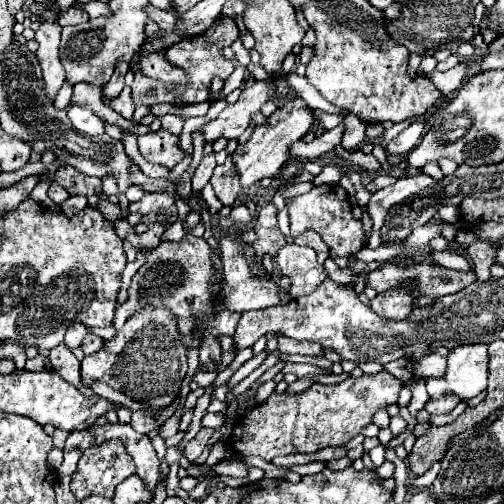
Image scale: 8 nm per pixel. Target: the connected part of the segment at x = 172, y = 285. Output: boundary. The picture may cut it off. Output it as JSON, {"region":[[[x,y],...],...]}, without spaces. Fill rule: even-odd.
{"region":[[[186,234],[180,242],[162,242],[158,248],[148,252],[146,264],[134,274],[130,290],[128,290],[130,294],[128,300],[116,310],[114,328],[120,328],[124,320],[128,320],[128,316],[132,316],[136,308],[140,308],[140,304],[156,304],[156,306],[172,308],[172,312],[176,312],[178,324],[180,324],[180,336],[186,348],[190,348],[190,342],[192,342],[192,334],[190,334],[192,326],[198,326],[202,336],[206,334],[212,334],[216,338],[222,334],[232,336],[240,320],[240,314],[228,312],[222,306],[222,302],[218,302],[218,306],[212,304],[210,292],[208,292],[212,286],[210,280],[222,286],[222,272],[214,274],[214,268],[210,262],[210,246],[206,244],[204,238]],[[204,308],[220,308],[220,310],[204,312]]]}

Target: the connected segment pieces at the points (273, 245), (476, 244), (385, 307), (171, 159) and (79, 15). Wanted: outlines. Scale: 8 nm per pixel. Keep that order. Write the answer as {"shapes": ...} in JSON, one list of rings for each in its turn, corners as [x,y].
{"shapes":[[[[266,204],[264,208],[258,210],[254,218],[254,232],[258,240],[252,246],[258,264],[262,264],[264,256],[274,256],[282,246],[286,246],[286,238],[278,228],[276,216],[278,216],[278,208],[274,204]]],[[[474,240],[472,244],[466,246],[466,254],[474,262],[478,280],[490,278],[490,266],[496,262],[496,250],[498,250],[498,246],[488,244],[486,240]]],[[[404,282],[404,288],[398,288],[398,290],[388,290],[384,294],[378,294],[374,300],[370,300],[370,308],[384,316],[384,318],[390,318],[390,320],[404,320],[412,308],[410,308],[410,302],[412,302],[412,296],[410,292],[406,290],[406,282]]],[[[166,130],[140,136],[138,148],[148,162],[162,164],[166,168],[174,168],[184,158],[184,152],[178,148],[178,136],[172,136]]],[[[68,8],[66,12],[62,12],[62,16],[58,16],[58,24],[60,26],[70,26],[70,24],[82,24],[88,20],[88,14],[80,8]]]]}

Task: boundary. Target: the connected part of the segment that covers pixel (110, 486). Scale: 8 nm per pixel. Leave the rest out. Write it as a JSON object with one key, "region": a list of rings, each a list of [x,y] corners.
{"region":[[[108,440],[84,450],[76,472],[72,474],[72,492],[78,500],[100,494],[114,496],[114,488],[136,472],[132,456],[124,450],[120,440]]]}

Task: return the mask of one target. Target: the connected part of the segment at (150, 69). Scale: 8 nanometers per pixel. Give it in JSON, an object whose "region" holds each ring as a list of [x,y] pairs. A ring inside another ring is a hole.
{"region":[[[164,50],[160,52],[150,52],[148,56],[142,56],[134,62],[132,70],[142,70],[148,78],[162,80],[162,82],[182,82],[186,80],[186,72],[182,68],[172,66],[164,58]]]}

